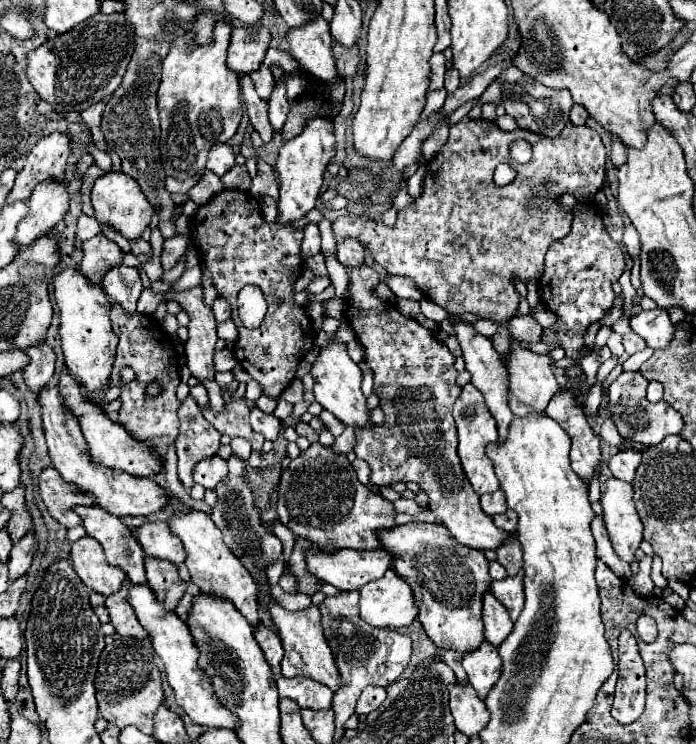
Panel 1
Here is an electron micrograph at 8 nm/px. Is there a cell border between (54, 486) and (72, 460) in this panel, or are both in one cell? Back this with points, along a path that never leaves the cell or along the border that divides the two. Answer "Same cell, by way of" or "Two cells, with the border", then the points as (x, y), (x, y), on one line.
Two cells, with the border (52, 466), (59, 472), (60, 477), (68, 482), (68, 485), (75, 485), (76, 489), (80, 490), (80, 493), (91, 493), (94, 499)

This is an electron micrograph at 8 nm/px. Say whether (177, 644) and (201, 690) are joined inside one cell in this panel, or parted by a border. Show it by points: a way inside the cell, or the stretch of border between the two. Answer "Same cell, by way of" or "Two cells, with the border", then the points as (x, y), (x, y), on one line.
Same cell, by way of (184, 670)

